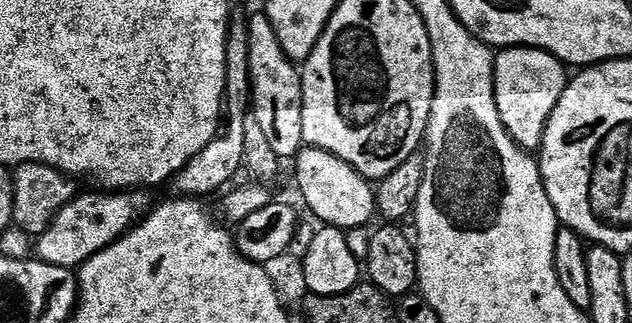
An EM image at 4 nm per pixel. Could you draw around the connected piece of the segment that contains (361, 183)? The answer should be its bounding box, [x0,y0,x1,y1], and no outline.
[295,146,378,230]

